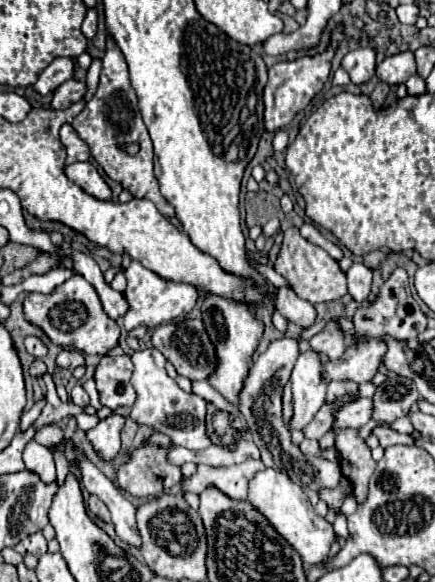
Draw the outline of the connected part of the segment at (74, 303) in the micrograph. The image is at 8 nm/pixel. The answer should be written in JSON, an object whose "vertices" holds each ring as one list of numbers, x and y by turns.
{"vertices":[[75,274,69,280,65,280,51,294,31,292,23,302,23,314,25,320,41,328,53,344,71,346,83,354,101,354,101,356,105,356,111,348,117,346,119,326,103,312,95,288,81,274]]}

